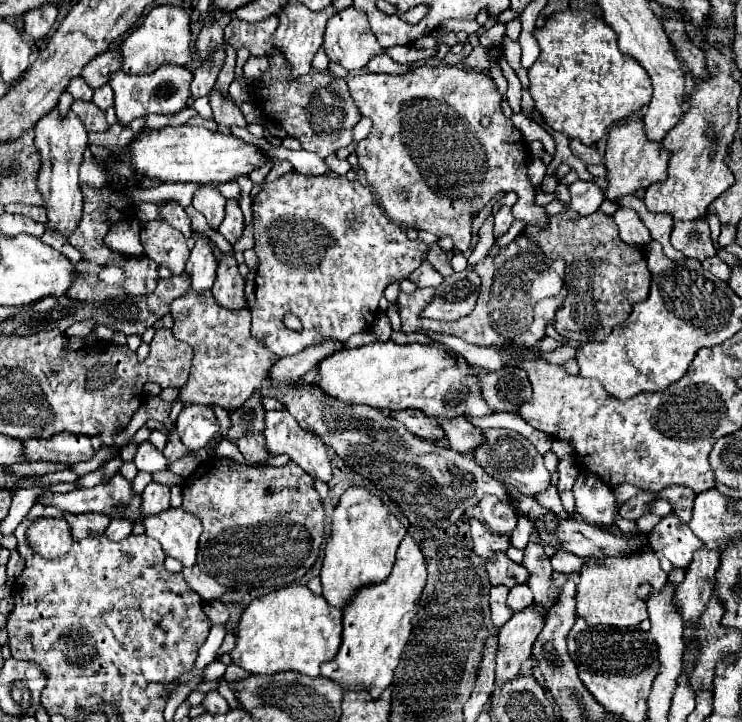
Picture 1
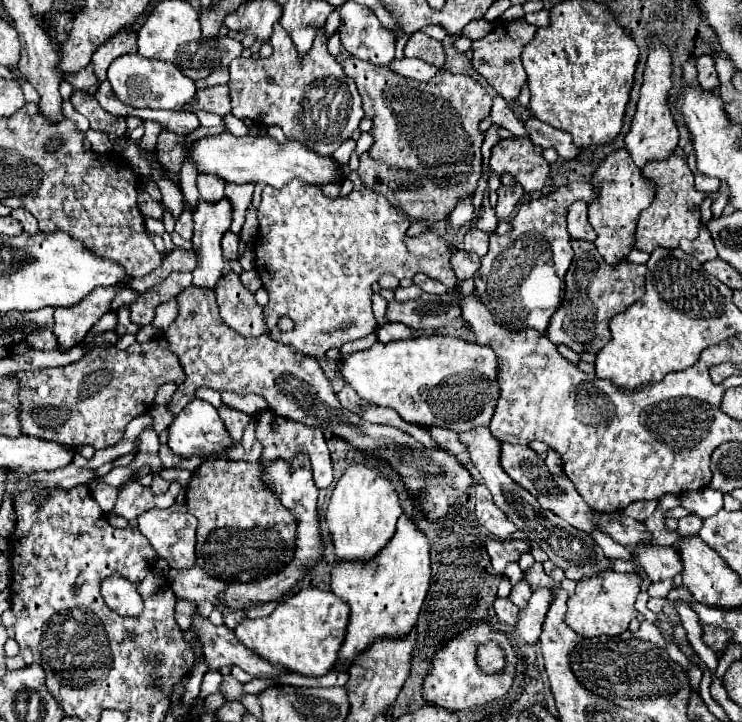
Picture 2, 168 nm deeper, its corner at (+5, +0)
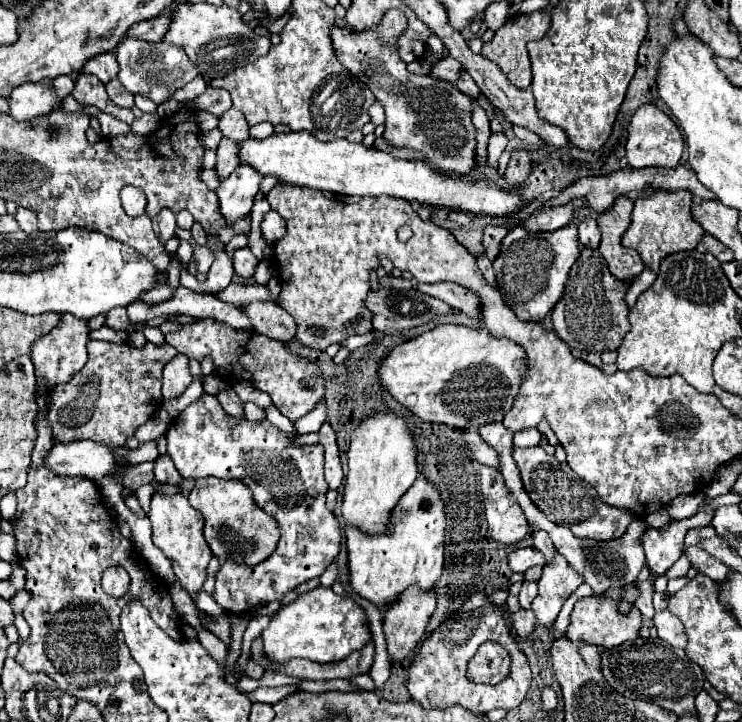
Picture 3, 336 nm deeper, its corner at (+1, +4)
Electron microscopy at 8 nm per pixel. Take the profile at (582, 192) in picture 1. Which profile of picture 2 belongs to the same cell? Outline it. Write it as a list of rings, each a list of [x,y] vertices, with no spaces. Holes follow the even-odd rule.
[[[578,201],[570,205],[568,211],[568,233],[574,239],[588,239],[594,241],[596,233],[588,223],[588,215],[586,215],[586,201]]]

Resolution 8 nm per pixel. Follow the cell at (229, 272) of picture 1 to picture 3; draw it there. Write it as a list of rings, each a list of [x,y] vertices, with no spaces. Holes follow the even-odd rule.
[[[256,301],[256,303],[246,305],[244,311],[250,317],[254,331],[258,331],[260,335],[278,339],[282,343],[290,343],[294,339],[294,335],[296,335],[294,317],[290,313],[282,311],[282,307],[278,307],[278,303]]]

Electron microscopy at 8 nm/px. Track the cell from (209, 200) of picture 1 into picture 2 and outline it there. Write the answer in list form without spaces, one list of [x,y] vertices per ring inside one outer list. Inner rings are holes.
[[[198,175],[198,191],[206,203],[218,203],[224,197],[224,181],[214,175]]]

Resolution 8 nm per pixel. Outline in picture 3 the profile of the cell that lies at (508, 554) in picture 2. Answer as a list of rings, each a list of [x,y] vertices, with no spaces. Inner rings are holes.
[[[526,547],[526,549],[516,549],[508,555],[508,561],[510,561],[510,569],[514,573],[524,573],[526,569],[534,567],[534,565],[544,565],[544,555],[534,549],[534,547]]]

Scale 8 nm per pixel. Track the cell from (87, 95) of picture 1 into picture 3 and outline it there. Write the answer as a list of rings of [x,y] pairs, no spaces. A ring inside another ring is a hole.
[[[102,53],[102,55],[96,55],[94,59],[90,59],[82,73],[92,73],[96,75],[104,85],[114,79],[118,75],[118,61],[116,61],[116,55],[114,53]]]

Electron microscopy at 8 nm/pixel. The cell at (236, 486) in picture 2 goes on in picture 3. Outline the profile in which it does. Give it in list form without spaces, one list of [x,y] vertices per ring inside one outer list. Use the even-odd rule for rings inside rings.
[[[204,477],[196,481],[188,499],[190,505],[204,515],[206,543],[220,561],[236,559],[242,555],[244,563],[256,565],[274,553],[280,539],[278,523],[252,503],[252,493],[244,483]]]

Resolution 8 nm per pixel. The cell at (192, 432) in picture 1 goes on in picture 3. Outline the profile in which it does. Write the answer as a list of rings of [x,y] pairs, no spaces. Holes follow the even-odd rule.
[[[206,393],[172,421],[166,437],[168,455],[182,479],[238,479],[250,487],[254,503],[280,525],[280,541],[274,555],[254,567],[228,559],[218,569],[212,597],[226,613],[236,615],[270,601],[280,601],[300,583],[320,577],[336,559],[342,535],[334,513],[326,509],[328,487],[324,481],[324,451],[320,443],[296,445],[296,431],[286,435],[270,425],[268,419],[256,423],[246,417],[232,417],[214,395]]]

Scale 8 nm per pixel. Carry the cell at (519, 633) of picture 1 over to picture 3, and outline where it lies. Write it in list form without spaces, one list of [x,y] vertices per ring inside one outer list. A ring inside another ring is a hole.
[[[556,553],[552,561],[546,561],[542,567],[542,577],[538,581],[538,597],[532,603],[532,611],[536,613],[538,625],[552,623],[564,601],[584,583],[582,575],[578,575],[568,561]]]

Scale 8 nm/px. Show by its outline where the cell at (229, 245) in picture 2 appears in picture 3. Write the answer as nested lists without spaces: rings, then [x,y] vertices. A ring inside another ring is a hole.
[[[248,247],[238,249],[234,253],[234,271],[236,271],[236,275],[240,275],[244,279],[252,279],[254,277],[254,271],[256,271],[258,263],[260,263],[260,259]]]

